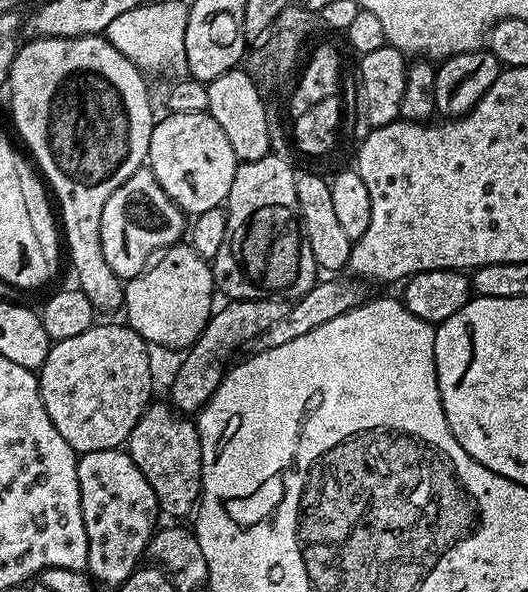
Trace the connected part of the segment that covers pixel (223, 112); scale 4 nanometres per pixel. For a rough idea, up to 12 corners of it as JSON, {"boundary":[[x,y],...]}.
{"boundary":[[245,69],[208,83],[239,163],[271,153],[263,91]]}

